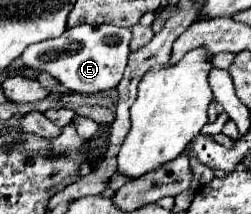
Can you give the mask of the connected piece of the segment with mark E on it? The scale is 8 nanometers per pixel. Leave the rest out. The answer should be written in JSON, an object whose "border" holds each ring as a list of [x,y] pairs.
{"border":[[[78,24],[68,28],[62,36],[46,42],[32,44],[24,50],[22,62],[28,68],[52,74],[62,86],[72,92],[94,94],[102,90],[112,90],[122,80],[122,72],[128,62],[128,42],[132,32],[114,24]]]}

